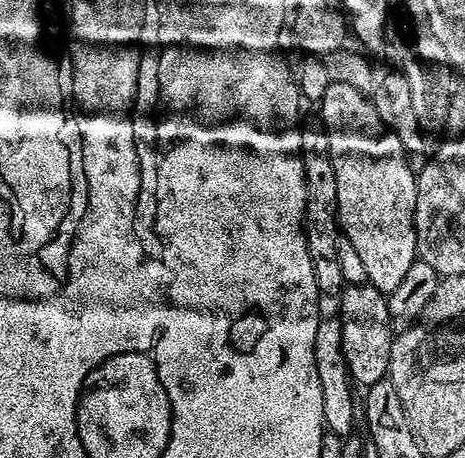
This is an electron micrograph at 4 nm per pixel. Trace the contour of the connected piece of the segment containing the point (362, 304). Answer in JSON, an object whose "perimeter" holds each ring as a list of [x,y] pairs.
{"perimeter":[[[369,284],[347,285],[340,293],[337,304],[337,316],[342,323],[342,350],[345,351],[346,367],[352,380],[358,386],[361,384],[361,387],[384,380],[387,377],[389,354],[394,341],[386,294]]]}

